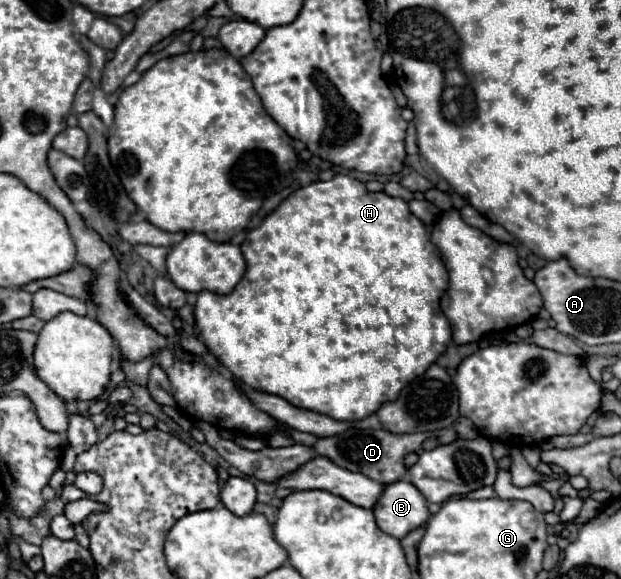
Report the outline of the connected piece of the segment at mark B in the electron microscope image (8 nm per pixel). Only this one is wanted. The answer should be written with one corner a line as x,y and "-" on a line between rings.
405,480
385,486
383,496
373,508
377,526
393,538
403,538
411,530
425,526
429,520
427,500
423,494

